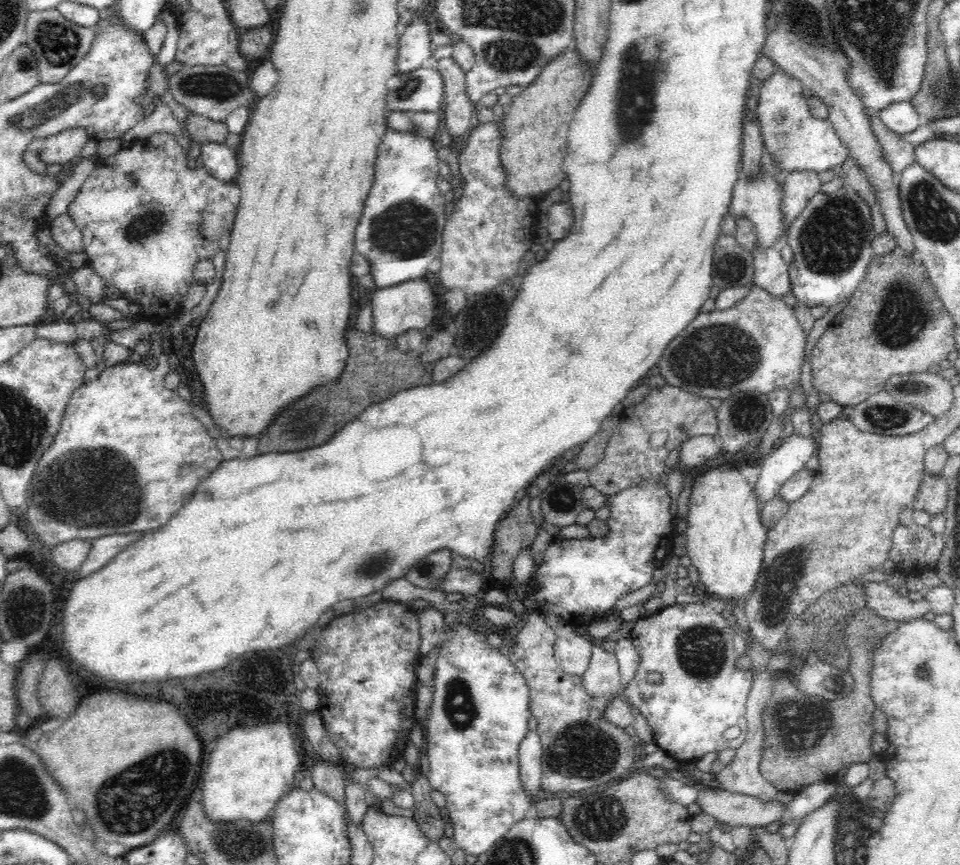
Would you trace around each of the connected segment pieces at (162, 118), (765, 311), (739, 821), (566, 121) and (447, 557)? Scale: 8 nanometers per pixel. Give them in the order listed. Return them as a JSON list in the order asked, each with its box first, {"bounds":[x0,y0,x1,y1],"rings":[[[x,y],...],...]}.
[{"bounds":[120,96,190,154],"rings":[[[161,96],[156,97],[153,104],[153,112],[125,132],[120,139],[128,143],[134,138],[142,138],[142,134],[153,134],[154,130],[174,130],[174,134],[178,134],[178,142],[186,146],[186,154],[188,154],[190,139],[183,134],[181,125],[173,116],[169,106],[161,101]]]},{"bounds":[659,284,806,400],"rings":[[[756,284],[752,286],[750,292],[734,306],[728,310],[714,309],[712,311],[700,312],[684,330],[680,331],[680,334],[668,344],[666,350],[663,351],[662,356],[659,358],[659,375],[665,380],[665,384],[670,386],[681,387],[682,390],[690,391],[692,394],[696,394],[706,399],[716,398],[725,400],[738,392],[759,392],[760,394],[768,394],[776,388],[785,388],[789,392],[794,390],[794,384],[800,383],[800,368],[802,368],[804,362],[804,348],[806,348],[806,333],[800,325],[800,321],[797,319],[797,315],[794,312],[792,306],[788,306],[784,300],[778,300],[778,297],[771,296],[771,294],[764,290],[764,287],[760,287]]]},{"bounds":[693,788,789,829],"rings":[[[706,788],[695,792],[693,797],[704,814],[710,814],[715,820],[728,829],[735,826],[766,827],[784,816],[789,805],[784,807],[778,799],[760,800],[755,796],[746,796],[737,792]]]},{"bounds":[499,47,594,199],"rings":[[[570,47],[560,54],[538,75],[524,90],[512,98],[512,102],[506,107],[504,118],[499,122],[499,166],[503,170],[503,186],[511,196],[520,198],[535,197],[540,199],[549,190],[560,186],[560,182],[566,179],[566,173],[562,170],[563,160],[566,156],[569,124],[573,121],[574,112],[578,108],[586,90],[590,88],[594,70],[584,65],[578,57],[575,48]]]},{"bounds":[406,549,452,590],"rings":[[[448,549],[434,550],[426,558],[418,560],[406,572],[410,584],[424,590],[440,590],[440,582],[452,568],[451,553]]]}]

